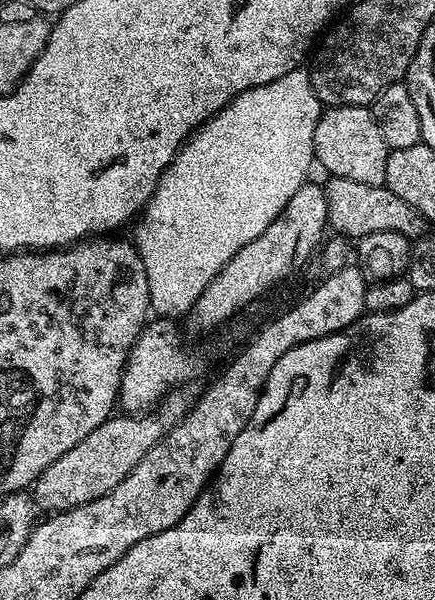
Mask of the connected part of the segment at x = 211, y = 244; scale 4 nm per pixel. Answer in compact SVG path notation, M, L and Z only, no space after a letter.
M300 68L269 84L261 84L257 88L249 88L245 92L241 92L226 108L214 114L208 122L204 122L180 146L178 154L168 164L167 171L161 176L153 196L138 215L139 227L135 230L135 238L133 237L134 245L145 264L145 276L149 280L151 310L158 317L175 320L178 319L178 314L186 315L201 294L205 292L205 288L209 288L209 284L217 276L217 272L221 272L221 268L225 268L225 264L229 264L229 260L233 260L233 256L237 256L237 252L241 252L241 248L245 248L245 244L257 240L257 236L261 236L261 232L265 232L265 228L269 228L269 224L273 224L273 220L281 212L281 208L285 208L285 204L289 204L289 196L293 196L293 192L297 192L297 188L301 188L304 182L308 181L310 174L307 173L311 170L311 162L313 166L316 161L313 132L319 123L320 113L321 103L319 97L313 92L311 75L306 69Z

